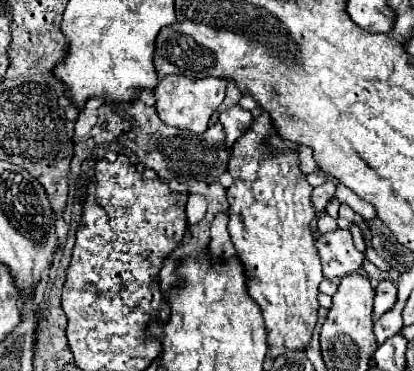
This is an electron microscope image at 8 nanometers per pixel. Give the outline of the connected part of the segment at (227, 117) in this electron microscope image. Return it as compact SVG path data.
M240 105L230 107L228 111L220 113L220 123L224 127L224 135L226 135L226 145L232 147L234 141L250 127L252 123L252 113L244 111Z

